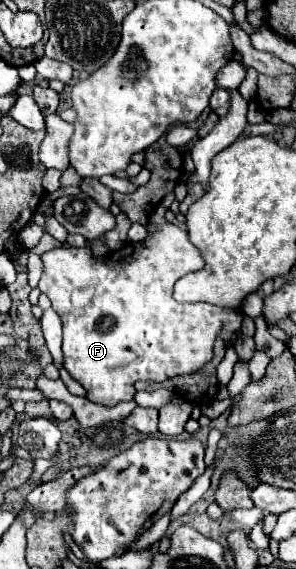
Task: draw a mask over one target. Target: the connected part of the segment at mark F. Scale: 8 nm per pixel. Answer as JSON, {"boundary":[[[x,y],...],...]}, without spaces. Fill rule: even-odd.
{"boundary":[[[157,207],[151,215],[151,225],[155,225],[155,235],[151,233],[139,243],[125,243],[105,259],[97,259],[88,246],[57,247],[41,255],[43,275],[39,279],[39,289],[51,299],[53,309],[63,323],[65,369],[87,389],[87,399],[103,407],[133,401],[133,385],[137,381],[165,381],[177,375],[195,373],[213,359],[217,335],[235,341],[241,331],[243,317],[237,311],[219,309],[209,303],[177,303],[173,299],[175,281],[189,271],[201,269],[205,263],[199,249],[189,243],[187,231],[165,221],[165,207]]]}

